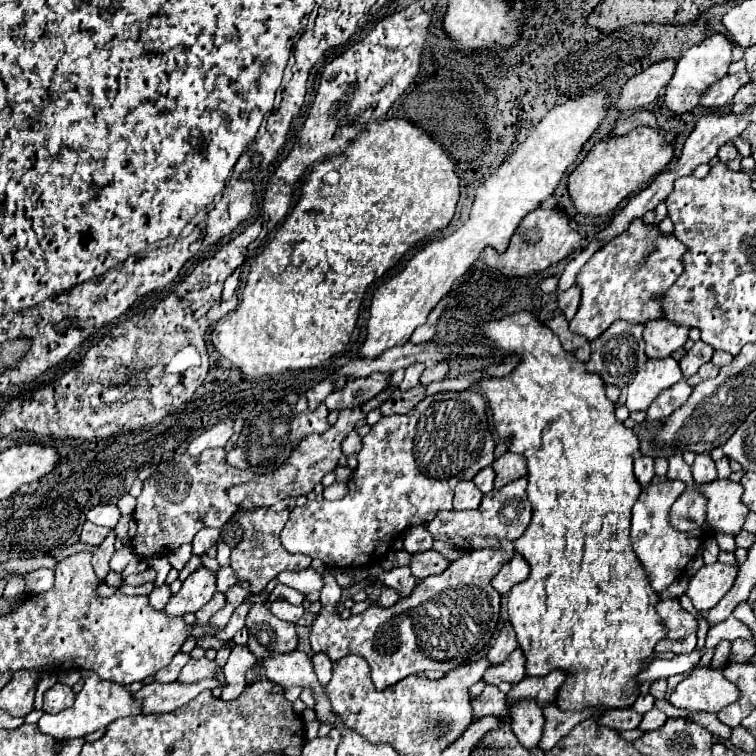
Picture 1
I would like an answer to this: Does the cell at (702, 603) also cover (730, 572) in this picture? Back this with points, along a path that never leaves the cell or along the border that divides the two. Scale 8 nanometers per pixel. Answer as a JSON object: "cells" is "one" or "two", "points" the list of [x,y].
{"cells":"one","points":[[718,589]]}

